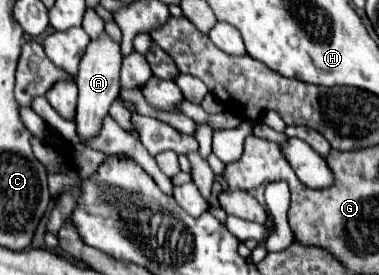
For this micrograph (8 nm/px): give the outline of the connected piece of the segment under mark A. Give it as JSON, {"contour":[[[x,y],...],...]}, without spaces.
{"contour":[[[106,33],[88,45],[80,61],[80,71],[76,75],[76,85],[78,85],[76,129],[80,139],[90,141],[100,133],[102,121],[108,115],[110,103],[120,95],[120,65],[122,65],[120,45],[114,43]]]}

